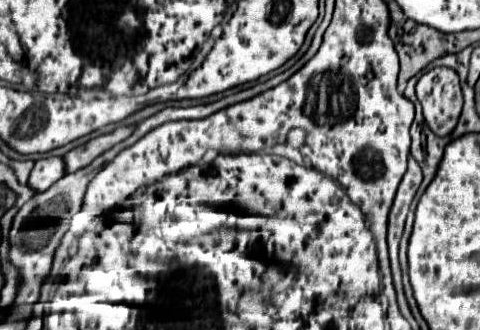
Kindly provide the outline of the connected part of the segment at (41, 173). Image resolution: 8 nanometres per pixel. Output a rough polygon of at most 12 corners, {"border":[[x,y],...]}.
{"border":[[61,156],[41,158],[29,186],[43,192],[65,176]]}

